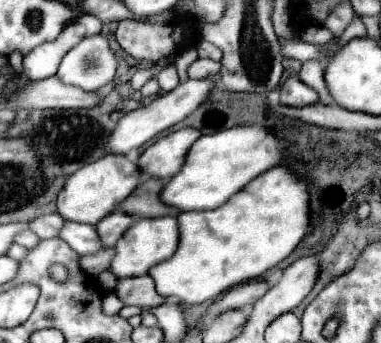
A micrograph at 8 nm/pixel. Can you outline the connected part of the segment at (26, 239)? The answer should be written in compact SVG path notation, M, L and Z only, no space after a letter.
M27 230L27 232L23 232L23 234L17 236L17 244L25 246L25 248L29 248L29 250L33 250L39 242L41 242L41 238L39 238L35 232L31 232L31 230Z

